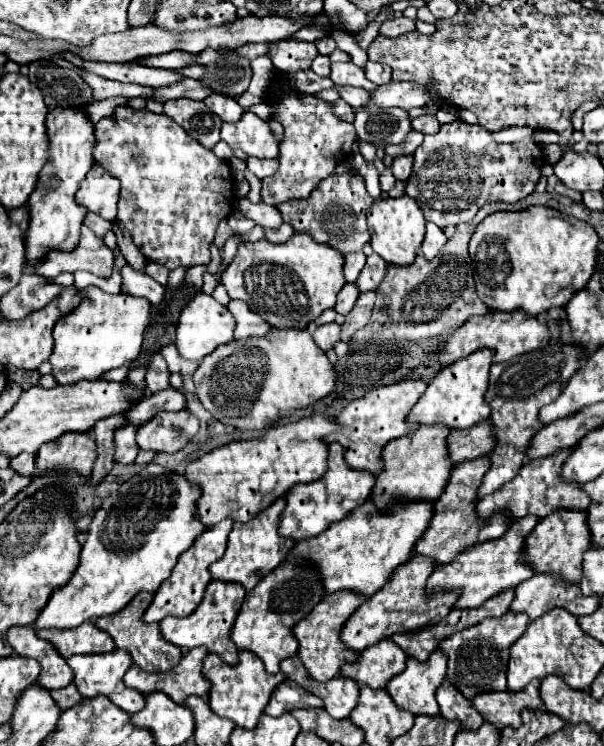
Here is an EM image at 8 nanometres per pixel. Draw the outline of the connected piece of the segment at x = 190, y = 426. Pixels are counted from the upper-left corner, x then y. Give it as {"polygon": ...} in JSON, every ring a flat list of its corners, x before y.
{"polygon":[[181,409,177,413,161,413,137,429,137,445,141,449,175,453,183,449,199,431,199,419]]}

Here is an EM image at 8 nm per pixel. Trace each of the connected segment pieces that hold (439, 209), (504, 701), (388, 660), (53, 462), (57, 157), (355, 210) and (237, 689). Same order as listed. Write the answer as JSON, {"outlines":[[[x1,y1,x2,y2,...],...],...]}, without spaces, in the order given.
{"outlines":[[[425,139,413,155,413,175,407,179,405,195,419,203,425,221,435,223,437,227,459,225,463,221,471,221,483,205,495,201,515,203,533,193,537,179,541,177,543,163,543,151,535,141,491,141,479,149,479,143,467,145,465,141,455,143,455,139,453,143,451,139]],[[539,681,529,683,525,689,517,693,509,691,493,691,485,695,473,697,473,707,479,711,479,715,495,725,497,729,503,727,519,727,521,725,521,711,531,707,539,709,541,697,539,697]],[[383,639,359,653,355,663,341,667,341,677,353,679,371,689,383,689,387,681,405,669,407,655,391,639]],[[89,431,85,435,69,433,41,447,41,451,37,453,35,471,51,473,59,469,73,469,89,477,95,459,97,459,97,445,93,435]],[[57,107,47,115,47,135,49,135,49,161,39,173,35,191,31,193,27,205,31,209,31,223,25,233,25,247,29,263,37,263,47,251,71,251,79,241,79,229,83,217,87,215,83,207,75,203,75,193,79,183,85,179,93,167,93,123,83,111,69,111,69,107]],[[351,171,337,175,333,173,323,179,309,195,309,199,291,199,289,203,281,203,277,207,283,215,285,223,291,223,297,233,307,233,319,243,327,243,339,253,361,251,363,245,369,241,369,229,365,223,365,215,373,205,371,195,365,189,365,179]],[[239,651,239,663,235,667,225,665,215,653,209,653,203,659,203,677,211,681,209,691,209,707,215,715,231,719,241,729,253,729,257,725,259,715,263,713,263,707,267,705,273,689,285,681,283,673,267,673,263,667,263,661,253,655,251,651]]]}

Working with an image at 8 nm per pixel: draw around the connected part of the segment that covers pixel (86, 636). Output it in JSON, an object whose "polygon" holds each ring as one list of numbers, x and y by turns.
{"polygon":[[91,621,83,623,81,627,75,627,73,631,53,631,53,629,41,629,37,635,49,643,67,659,71,655,85,655,85,653,107,653,113,651,113,639,99,631]]}

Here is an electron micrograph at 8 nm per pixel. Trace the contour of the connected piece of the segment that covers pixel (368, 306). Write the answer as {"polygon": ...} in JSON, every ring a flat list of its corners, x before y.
{"polygon":[[367,291,367,293,359,295,355,307,351,309,351,313,345,317,345,323,341,325,341,339,343,341,349,341,357,329,361,329,369,323,369,317,371,317,371,311,375,305,375,297,377,297,377,291]]}

